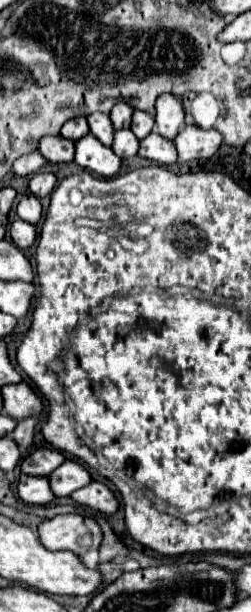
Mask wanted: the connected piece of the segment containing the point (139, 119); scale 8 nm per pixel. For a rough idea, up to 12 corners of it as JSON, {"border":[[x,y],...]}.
{"border":[[134,111],[130,131],[138,139],[154,131],[154,117]]}

